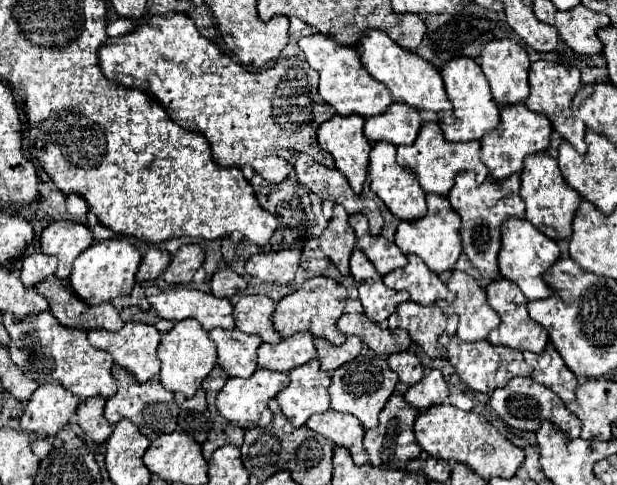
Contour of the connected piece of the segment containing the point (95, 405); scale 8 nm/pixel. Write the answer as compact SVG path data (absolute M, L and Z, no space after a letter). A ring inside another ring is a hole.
M88 397L78 405L78 425L84 429L88 437L96 443L104 443L112 435L112 425L104 417L104 397Z

